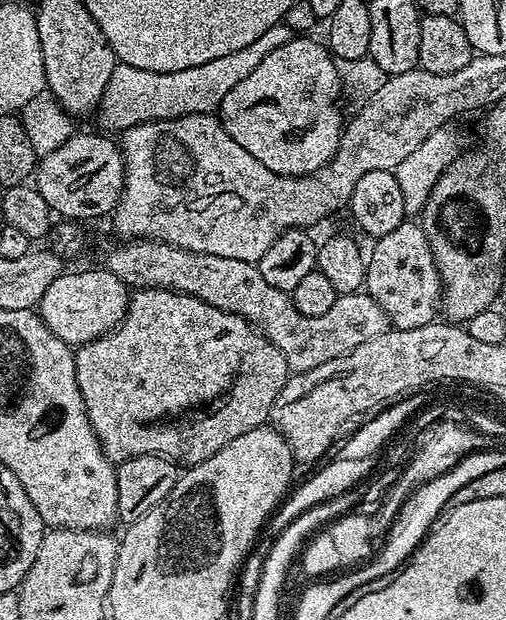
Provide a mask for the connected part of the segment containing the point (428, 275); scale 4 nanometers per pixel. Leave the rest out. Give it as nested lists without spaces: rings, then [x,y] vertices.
[[[406,219],[390,235],[375,238],[376,245],[367,254],[368,273],[364,277],[366,291],[382,307],[391,328],[426,327],[437,320],[442,305],[440,272],[424,228],[415,220]]]

